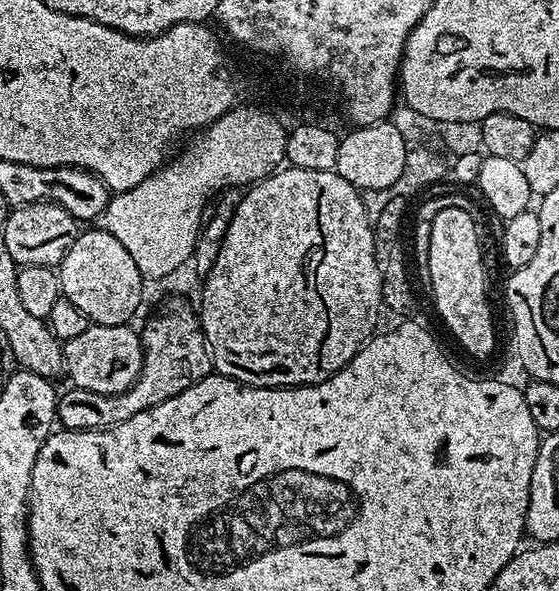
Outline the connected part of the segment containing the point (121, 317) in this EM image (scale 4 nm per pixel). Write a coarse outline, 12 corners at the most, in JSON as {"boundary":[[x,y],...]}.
{"boundary":[[78,234],[61,295],[90,324],[129,324],[143,277],[115,234]]}

